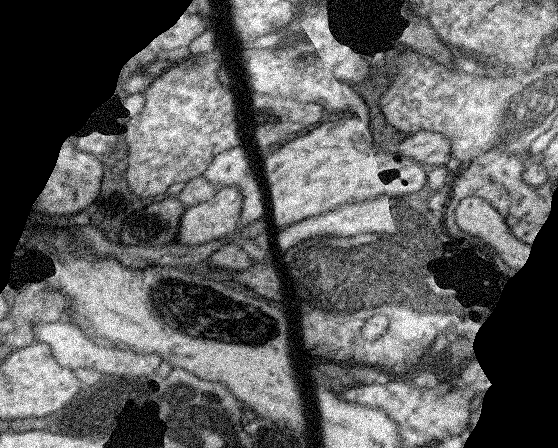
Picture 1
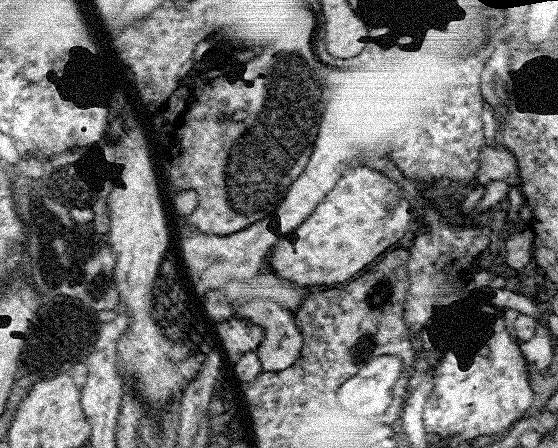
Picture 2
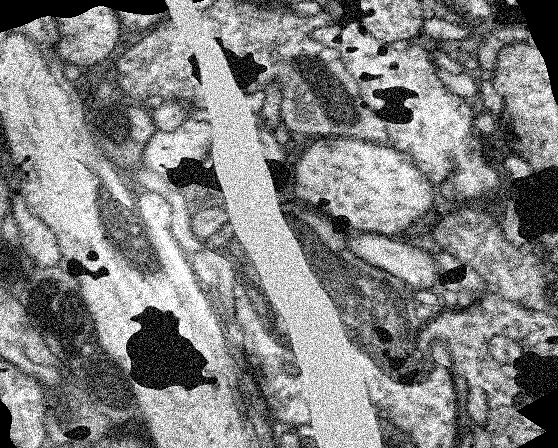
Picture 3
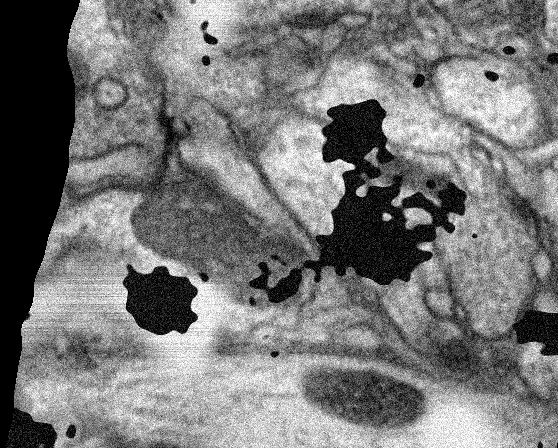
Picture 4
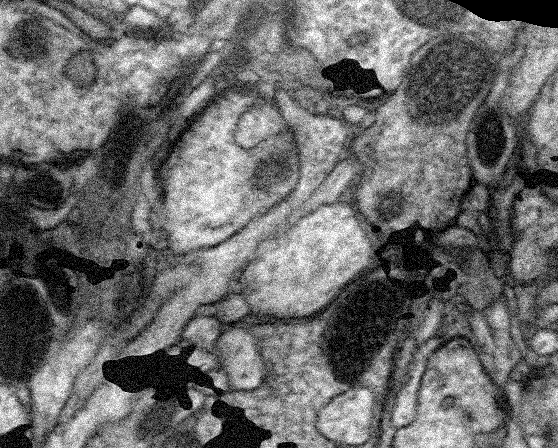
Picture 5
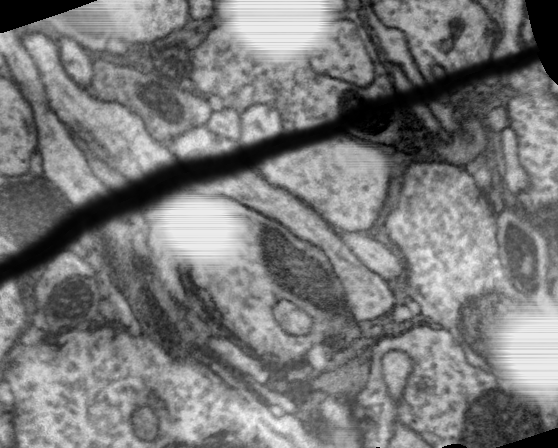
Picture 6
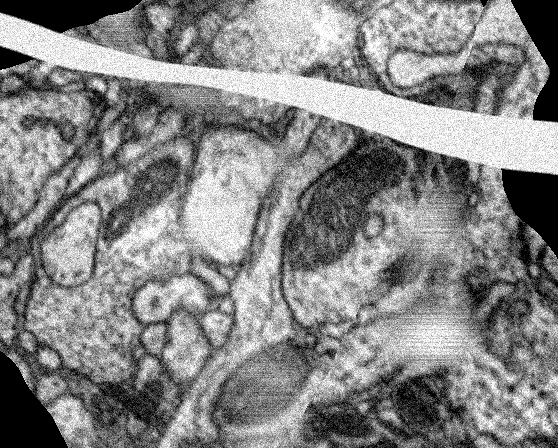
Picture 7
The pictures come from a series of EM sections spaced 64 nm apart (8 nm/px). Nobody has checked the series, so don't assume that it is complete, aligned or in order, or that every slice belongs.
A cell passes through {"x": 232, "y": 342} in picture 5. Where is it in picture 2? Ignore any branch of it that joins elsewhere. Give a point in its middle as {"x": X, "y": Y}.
{"x": 281, "y": 344}

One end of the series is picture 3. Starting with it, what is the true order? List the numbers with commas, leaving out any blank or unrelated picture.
3, 4, 1, 2, 7, 6, 5

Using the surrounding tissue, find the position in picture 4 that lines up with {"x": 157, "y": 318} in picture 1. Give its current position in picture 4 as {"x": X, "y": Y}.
{"x": 401, "y": 429}

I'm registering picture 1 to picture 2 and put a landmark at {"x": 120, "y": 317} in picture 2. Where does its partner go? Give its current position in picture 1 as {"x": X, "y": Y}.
{"x": 162, "y": 358}

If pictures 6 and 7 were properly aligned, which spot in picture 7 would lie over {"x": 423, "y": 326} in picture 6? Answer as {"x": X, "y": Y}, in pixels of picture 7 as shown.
{"x": 363, "y": 53}

